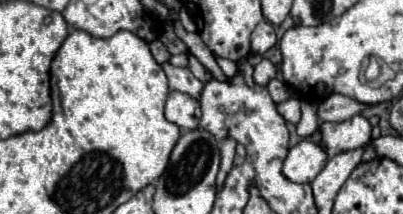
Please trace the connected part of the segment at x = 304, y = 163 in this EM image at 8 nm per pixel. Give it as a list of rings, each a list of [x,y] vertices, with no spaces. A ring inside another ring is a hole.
[[[300,140],[294,148],[290,148],[282,166],[282,174],[290,182],[310,184],[324,168],[324,164],[326,164],[326,152],[314,142]]]

